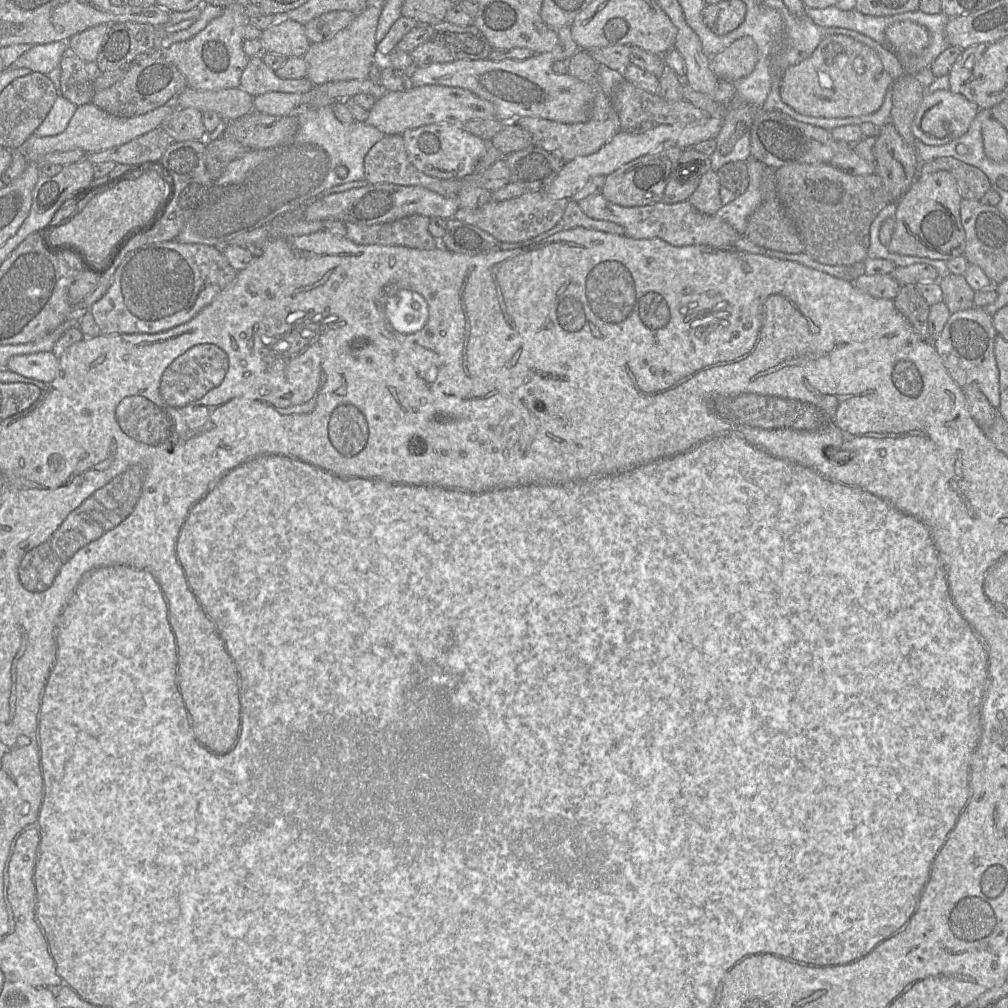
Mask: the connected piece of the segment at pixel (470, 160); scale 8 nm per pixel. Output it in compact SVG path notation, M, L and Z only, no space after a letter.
M450 123L428 124L402 134L410 162L421 172L440 179L464 179L475 170L486 152L485 141Z

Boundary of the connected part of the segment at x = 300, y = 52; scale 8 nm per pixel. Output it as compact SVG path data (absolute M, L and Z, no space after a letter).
M291 19L262 31L260 41L267 53L281 54L286 58L303 57L311 45L304 25Z

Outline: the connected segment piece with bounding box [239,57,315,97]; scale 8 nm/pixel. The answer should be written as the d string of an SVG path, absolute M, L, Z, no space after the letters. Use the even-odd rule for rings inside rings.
M251 57L241 76L239 88L256 97L267 92L306 93L313 86L307 77L281 79L261 58Z

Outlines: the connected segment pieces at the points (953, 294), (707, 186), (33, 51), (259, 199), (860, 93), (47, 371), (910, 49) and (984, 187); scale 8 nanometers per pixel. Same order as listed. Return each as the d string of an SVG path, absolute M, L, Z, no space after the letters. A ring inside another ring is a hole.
M949 273L938 281L943 296L943 302L950 313L956 313L974 306L975 291L969 286L963 275Z
M709 169L700 177L699 184L687 201L699 212L714 215L721 207L720 182L717 173Z
M66 41L33 45L16 59L9 68L28 68L31 72L40 72L47 75L60 65L63 53L68 46L69 44Z
M331 106L296 109L291 115L296 115L299 120L299 128L292 142L275 148L250 149L242 157L230 162L215 181L207 202L187 220L176 241L209 246L227 245L230 239L268 223L277 215L305 206L306 200L325 189L365 178L365 156L385 136L383 132L365 122L343 124L336 118ZM339 166L347 168L345 176L336 173Z
M834 34L824 37L811 56L784 71L780 96L785 104L805 116L858 117L876 112L893 82L873 49L852 37Z
M51 352L16 355L9 359L8 370L46 384L59 374L59 359Z
M900 21L891 24L887 27L885 35L893 51L903 65L904 73L909 70L910 61L920 56L929 44L928 30L924 26L912 21Z
M939 157L921 163L918 177L940 170L948 171L953 175L963 199L979 201L991 189L991 183L983 171L953 157Z

